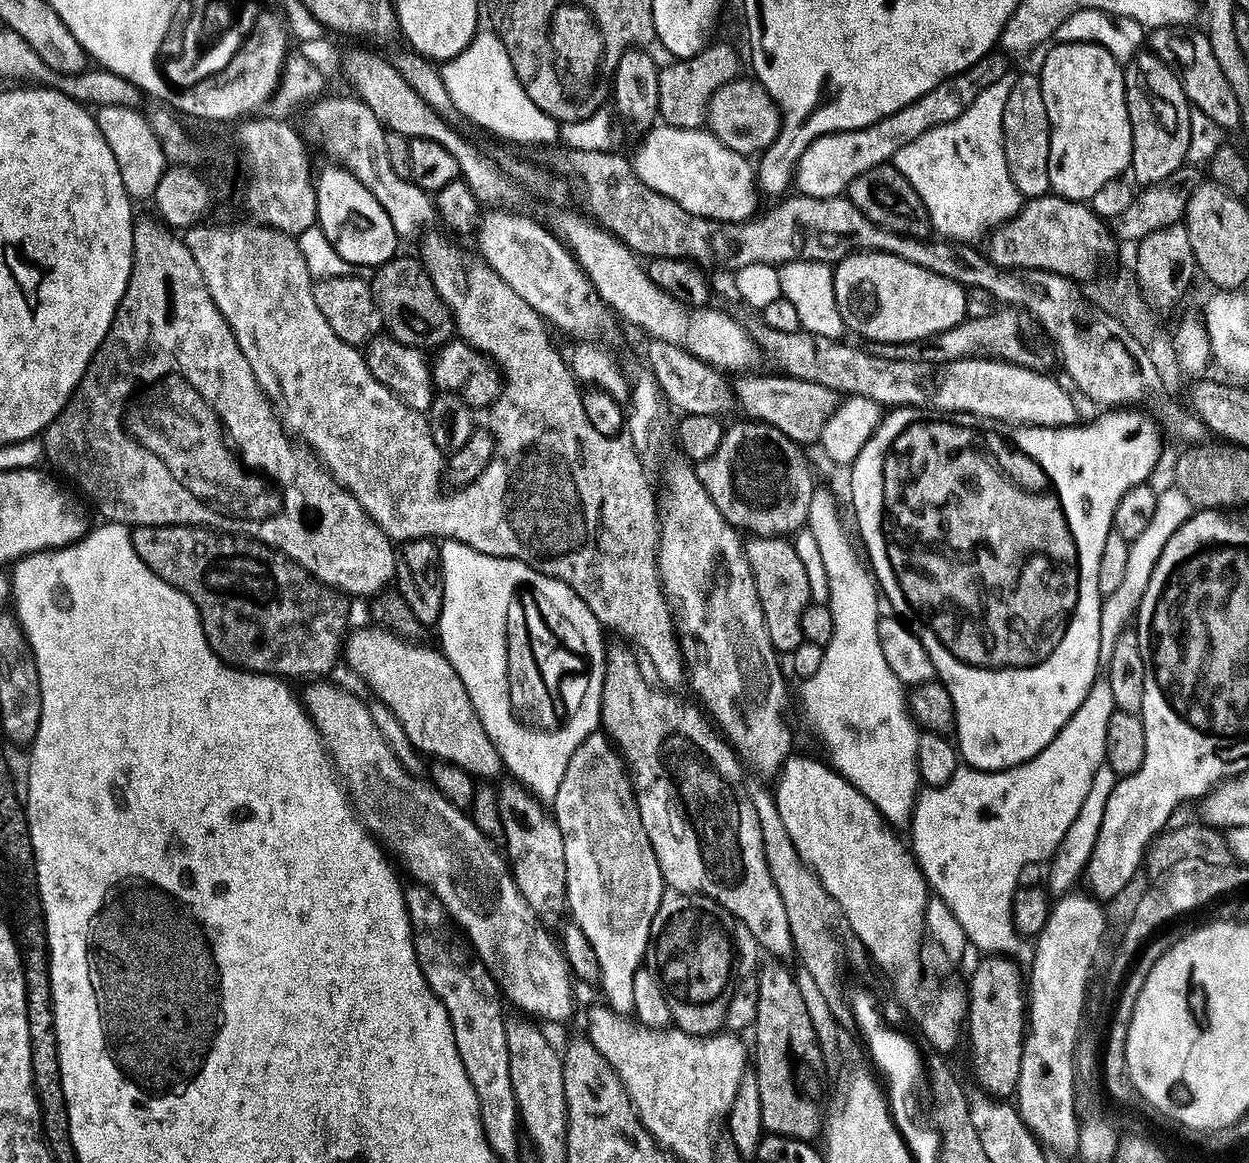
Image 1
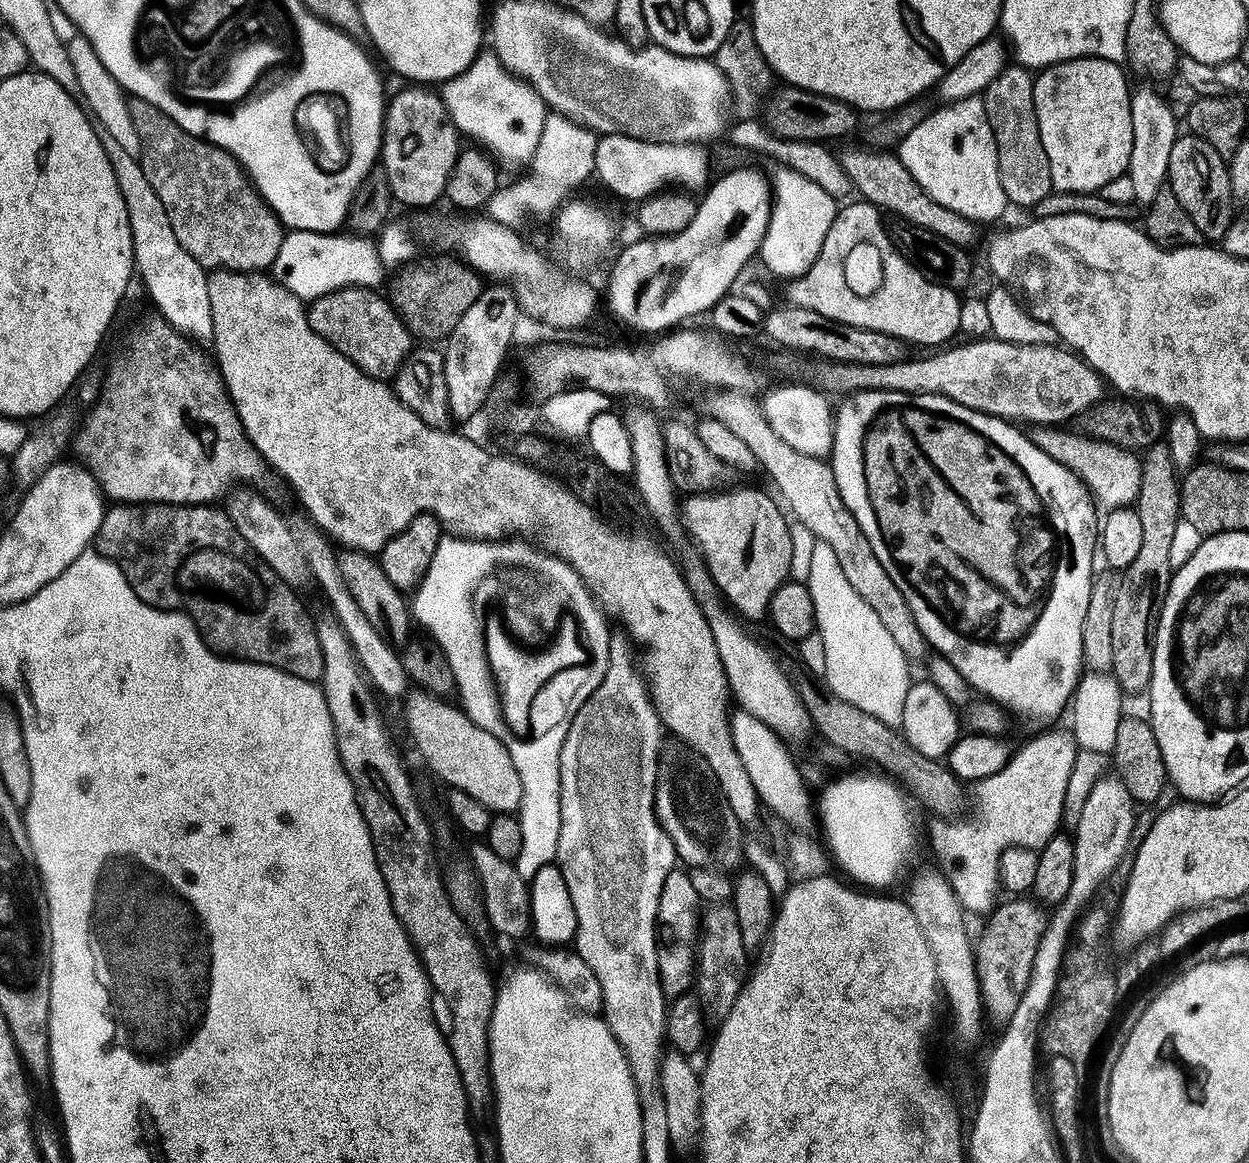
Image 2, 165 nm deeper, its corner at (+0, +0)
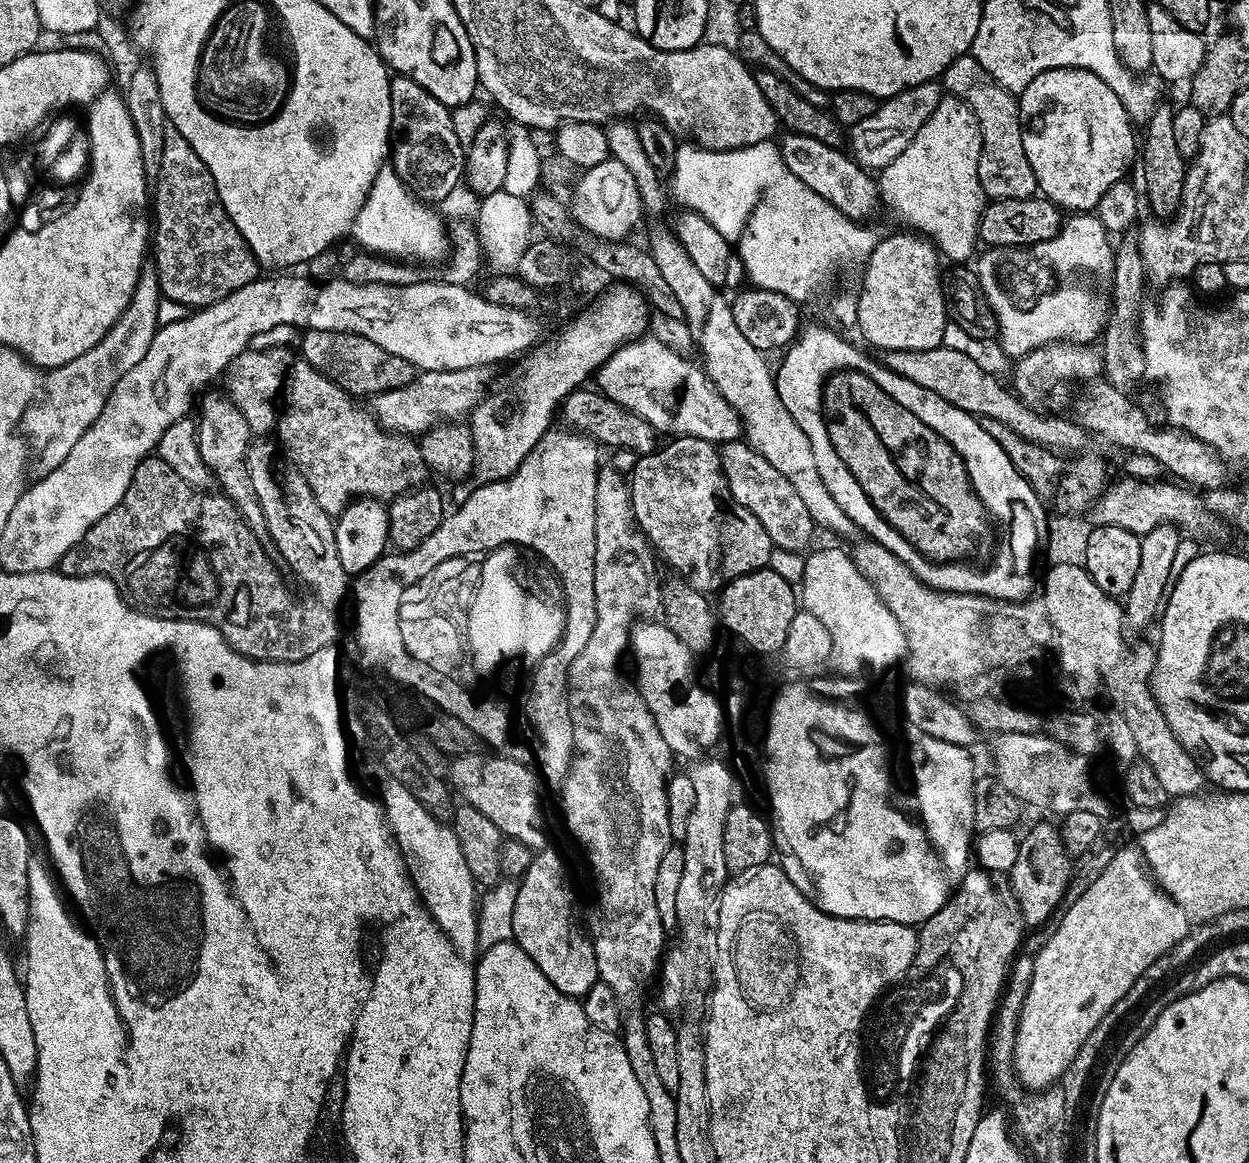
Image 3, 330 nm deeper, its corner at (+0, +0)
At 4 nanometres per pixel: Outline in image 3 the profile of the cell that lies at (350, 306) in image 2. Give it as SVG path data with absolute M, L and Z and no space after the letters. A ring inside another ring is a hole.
M307 329L300 340L299 355L314 366L324 376L339 384L357 398L375 398L382 392L390 392L410 386L418 375L418 369L406 358L398 358L398 354L390 354L382 350L382 346L374 346L370 338L350 334L349 332L331 332L330 330Z

